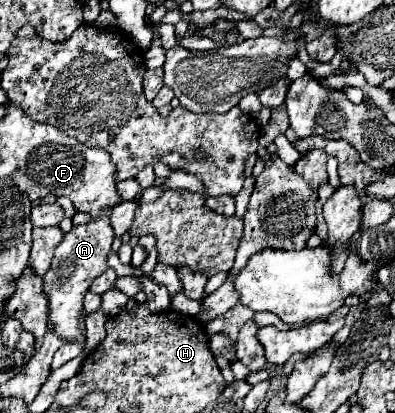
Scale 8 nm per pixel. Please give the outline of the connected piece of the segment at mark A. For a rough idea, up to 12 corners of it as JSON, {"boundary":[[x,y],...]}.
{"boundary":[[107,207],[73,227],[43,277],[49,323],[83,335],[83,297],[107,269],[115,237]]}

